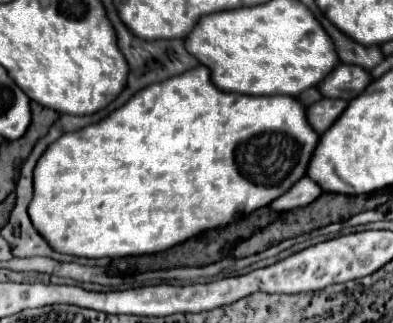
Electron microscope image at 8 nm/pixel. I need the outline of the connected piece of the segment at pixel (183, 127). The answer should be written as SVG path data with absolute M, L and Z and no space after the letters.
M198 65L184 73L182 77L172 77L170 81L162 81L158 85L150 85L138 91L126 105L110 113L96 125L88 125L76 133L64 133L54 145L46 149L34 169L34 197L28 207L28 215L34 227L42 233L42 237L52 245L54 251L76 255L76 257L130 257L130 255L150 255L166 251L178 243L196 237L202 231L226 227L232 221L250 215L256 209L270 205L270 201L278 199L286 193L302 175L306 175L310 159L316 149L316 133L310 129L306 121L306 107L290 95L268 95L268 97L254 97L254 95L238 95L220 91L212 79L210 69Z

